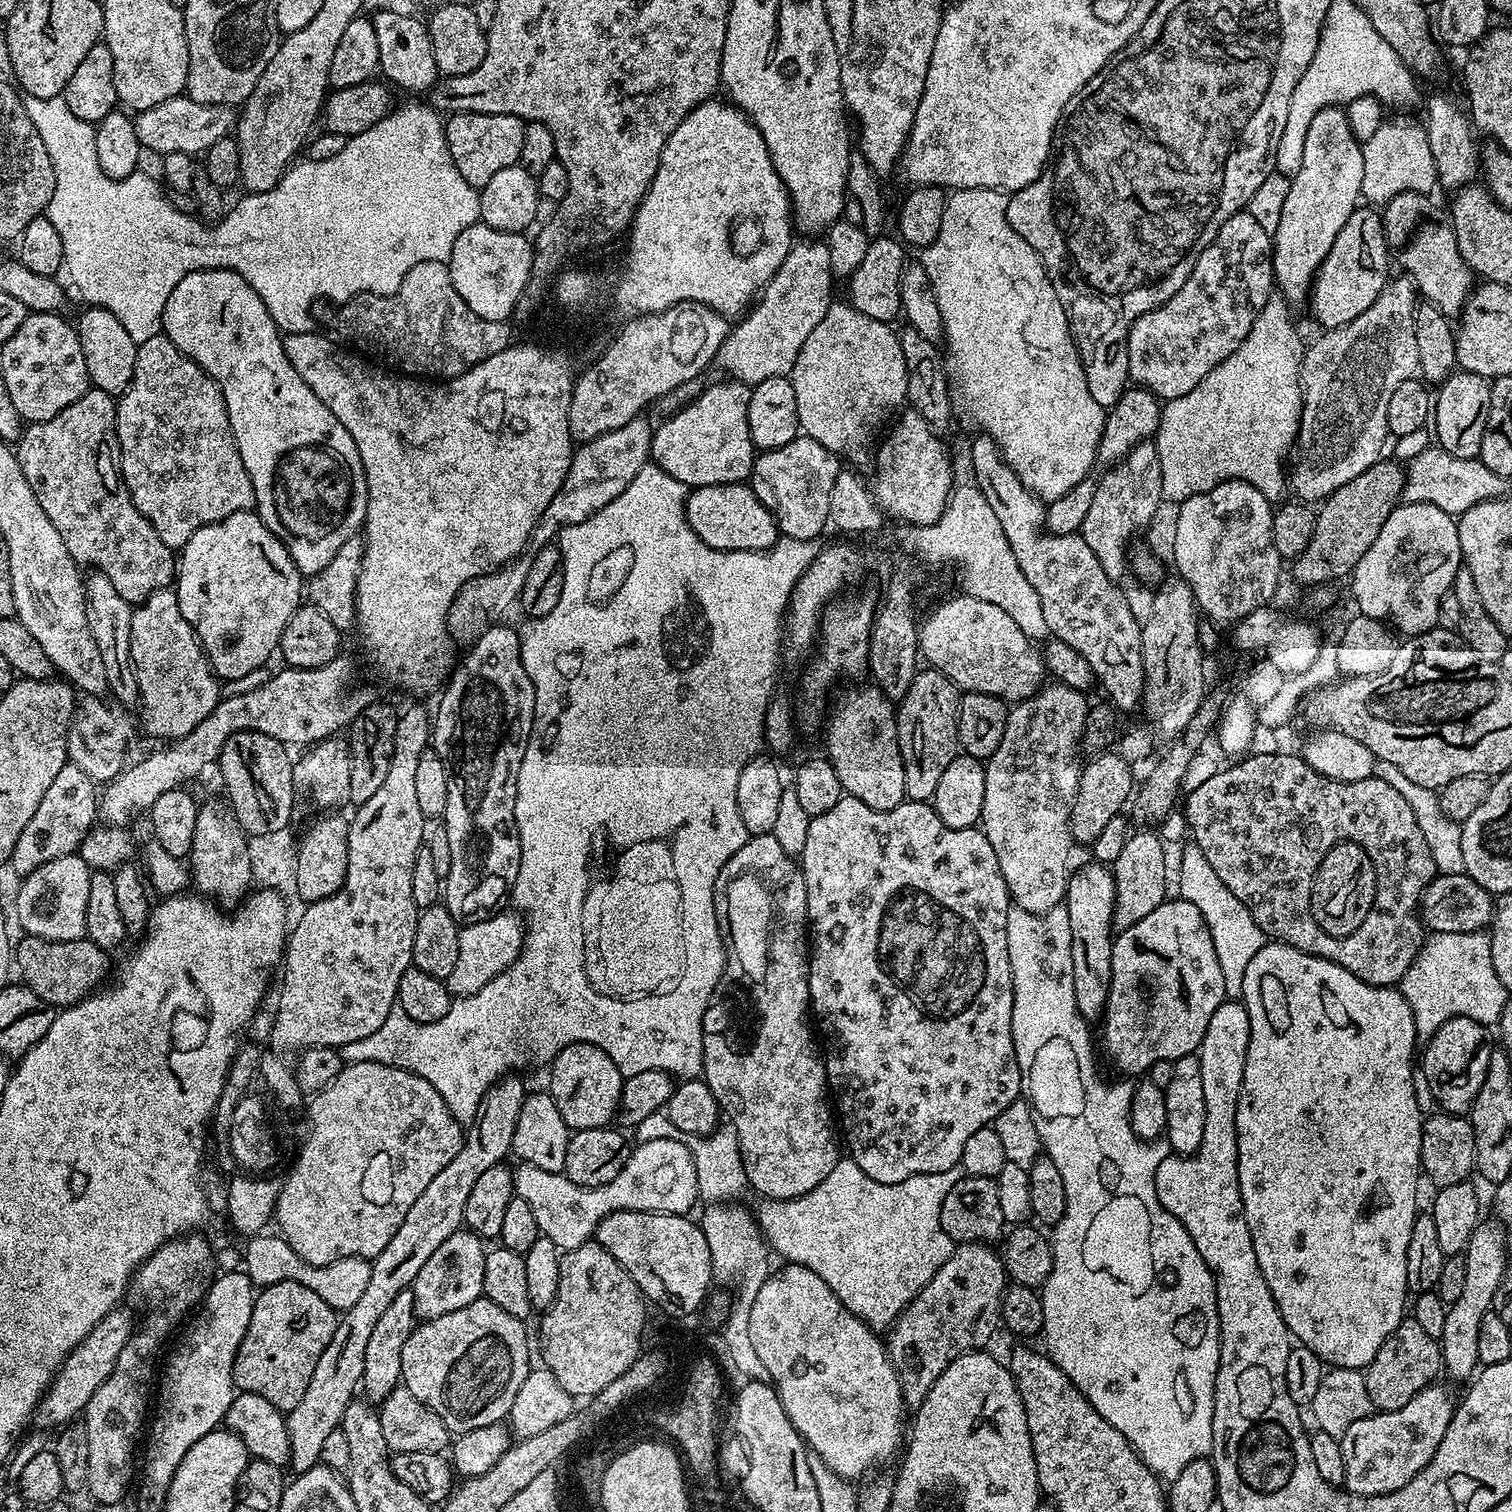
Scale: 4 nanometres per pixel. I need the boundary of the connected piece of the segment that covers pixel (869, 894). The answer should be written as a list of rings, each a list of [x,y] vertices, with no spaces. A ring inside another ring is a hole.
[[[845,794],[840,797],[838,806],[826,810],[826,814],[812,817],[810,830],[806,834],[802,871],[806,882],[810,925],[810,1012],[822,1037],[824,1075],[838,1113],[843,1143],[846,1148],[848,1143],[852,1151],[849,1152],[850,1158],[870,1178],[874,1178],[874,1182],[883,1184],[897,1184],[918,1174],[938,1174],[942,1170],[957,1167],[962,1158],[962,1146],[966,1146],[967,1140],[978,1130],[989,1127],[1011,1103],[1022,1096],[1012,1037],[1014,994],[1006,938],[1010,897],[998,866],[998,858],[994,855],[994,846],[990,846],[979,827],[954,830],[946,826],[931,803],[908,800],[894,806],[894,810],[879,812],[866,806],[866,802]]]

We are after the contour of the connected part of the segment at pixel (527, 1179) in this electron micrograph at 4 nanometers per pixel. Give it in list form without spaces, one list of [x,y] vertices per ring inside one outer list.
[[[658,1138],[645,1144],[637,1143],[632,1149],[632,1156],[626,1158],[626,1166],[622,1166],[618,1178],[614,1182],[606,1182],[606,1186],[594,1186],[583,1188],[563,1172],[551,1172],[550,1170],[538,1170],[538,1166],[520,1162],[515,1165],[512,1177],[516,1183],[516,1194],[522,1198],[522,1202],[530,1205],[534,1214],[534,1222],[538,1222],[540,1236],[554,1242],[554,1246],[564,1252],[572,1252],[578,1246],[589,1243],[596,1235],[596,1228],[606,1218],[615,1212],[666,1212],[670,1216],[682,1216],[691,1213],[691,1208],[698,1204],[700,1191],[698,1190],[698,1178],[696,1167],[692,1161],[692,1151],[685,1146],[683,1139]]]

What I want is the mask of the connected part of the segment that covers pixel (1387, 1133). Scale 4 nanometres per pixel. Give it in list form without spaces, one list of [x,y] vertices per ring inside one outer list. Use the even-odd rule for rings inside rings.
[[[1279,942],[1265,943],[1264,951],[1254,954],[1250,966],[1246,966],[1246,978],[1242,978],[1242,1003],[1250,1018],[1250,1046],[1246,1050],[1246,1070],[1242,1078],[1242,1090],[1238,1098],[1238,1114],[1236,1115],[1236,1132],[1238,1133],[1238,1186],[1242,1194],[1244,1217],[1246,1218],[1246,1226],[1250,1230],[1254,1254],[1258,1254],[1258,1266],[1262,1270],[1262,1278],[1266,1278],[1266,1286],[1270,1286],[1270,1294],[1274,1294],[1274,1302],[1286,1322],[1289,1333],[1303,1347],[1314,1350],[1314,1354],[1318,1354],[1318,1358],[1324,1361],[1325,1365],[1334,1368],[1359,1368],[1363,1370],[1368,1367],[1370,1362],[1374,1362],[1374,1354],[1378,1354],[1378,1350],[1382,1350],[1382,1342],[1386,1342],[1386,1338],[1390,1338],[1390,1334],[1394,1334],[1394,1330],[1399,1326],[1401,1320],[1405,1319],[1406,1305],[1410,1300],[1408,1283],[1406,1282],[1406,1246],[1410,1246],[1410,1230],[1414,1230],[1414,1222],[1418,1215],[1418,1209],[1416,1209],[1416,1187],[1419,1186],[1420,1180],[1422,1181],[1420,1147],[1422,1146],[1422,1130],[1424,1129],[1424,1121],[1418,1106],[1414,1082],[1412,1081],[1414,1075],[1412,1055],[1415,1052],[1417,1055],[1418,1052],[1418,1044],[1416,1048],[1418,1037],[1416,1027],[1414,1026],[1414,1016],[1404,996],[1395,987],[1375,988],[1373,984],[1362,982],[1362,978],[1350,974],[1350,970],[1346,970],[1334,962],[1317,960],[1315,956],[1299,952],[1296,948],[1291,948],[1289,944],[1281,944]],[[1268,956],[1277,956],[1276,964],[1280,968],[1276,968],[1275,962],[1268,960]],[[1315,976],[1316,996],[1320,999],[1316,1004],[1316,1008],[1320,1012],[1308,1012],[1312,1008],[1312,979]]]

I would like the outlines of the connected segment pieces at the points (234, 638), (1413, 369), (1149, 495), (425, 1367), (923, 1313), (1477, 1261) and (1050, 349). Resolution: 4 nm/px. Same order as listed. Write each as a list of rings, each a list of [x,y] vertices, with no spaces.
[[[249,510],[247,512],[235,512],[230,514],[230,518],[202,526],[186,541],[178,556],[178,571],[174,577],[174,591],[178,598],[178,606],[182,610],[182,618],[186,618],[186,622],[192,627],[200,643],[203,644],[204,653],[208,655],[208,661],[212,663],[213,672],[221,681],[231,682],[242,678],[242,674],[250,674],[250,670],[265,667],[269,663],[268,659],[271,658],[272,652],[274,656],[274,653],[279,649],[282,630],[286,630],[286,622],[290,622],[290,618],[302,603],[302,577],[299,570],[296,569],[296,564],[290,558],[288,547],[264,525],[259,514]]]
[[[1389,279],[1384,285],[1384,289],[1378,294],[1378,298],[1374,298],[1374,302],[1370,306],[1366,306],[1366,310],[1362,310],[1362,314],[1358,314],[1358,318],[1354,318],[1352,322],[1346,322],[1346,326],[1341,328],[1327,329],[1316,341],[1310,343],[1304,349],[1304,355],[1300,361],[1300,389],[1302,390],[1302,398],[1304,405],[1302,406],[1302,414],[1300,415],[1300,434],[1298,437],[1298,452],[1300,448],[1300,457],[1296,460],[1296,469],[1290,472],[1290,488],[1294,493],[1295,499],[1300,502],[1323,502],[1328,499],[1332,493],[1337,492],[1339,488],[1346,482],[1350,482],[1354,478],[1358,478],[1358,474],[1365,472],[1371,464],[1381,459],[1384,443],[1390,440],[1388,431],[1388,423],[1386,422],[1386,409],[1390,406],[1390,397],[1393,396],[1394,390],[1398,390],[1398,386],[1402,386],[1402,382],[1413,379],[1420,371],[1420,363],[1418,362],[1418,342],[1414,338],[1414,314],[1418,303],[1418,292],[1414,287],[1411,279],[1404,280]]]
[[[1141,442],[1136,444],[1126,453],[1124,459],[1115,466],[1109,467],[1104,477],[1096,480],[1094,490],[1094,502],[1090,502],[1090,510],[1086,514],[1086,522],[1082,522],[1079,535],[1084,537],[1086,546],[1094,550],[1095,557],[1102,564],[1102,570],[1114,581],[1123,581],[1125,572],[1130,568],[1130,547],[1128,543],[1132,540],[1132,535],[1139,528],[1144,528],[1152,520],[1152,515],[1156,512],[1156,507],[1162,504],[1162,468],[1158,462],[1158,450],[1155,443]]]
[[[483,1298],[470,1302],[470,1306],[462,1306],[462,1310],[417,1323],[410,1338],[406,1338],[406,1346],[402,1346],[400,1378],[403,1387],[408,1388],[418,1402],[430,1406],[430,1410],[446,1422],[449,1433],[459,1434],[478,1430],[478,1426],[499,1424],[514,1406],[518,1386],[526,1382],[530,1371],[528,1332],[524,1327],[525,1321],[506,1314],[506,1310]]]
[[[986,1244],[955,1245],[950,1258],[946,1258],[942,1266],[938,1266],[938,1274],[934,1274],[934,1278],[930,1278],[930,1282],[922,1286],[920,1293],[897,1316],[895,1324],[887,1329],[888,1356],[892,1359],[892,1365],[900,1379],[904,1402],[909,1409],[915,1410],[920,1407],[920,1403],[926,1398],[926,1394],[930,1394],[942,1370],[946,1370],[946,1366],[950,1366],[954,1358],[958,1358],[963,1352],[988,1346],[996,1327],[1001,1327],[1004,1293],[1009,1278],[1004,1270],[1001,1253],[997,1249],[995,1252],[994,1249],[995,1247]]]
[[[1491,1223],[1477,1224],[1468,1243],[1468,1249],[1462,1253],[1466,1266],[1466,1283],[1462,1286],[1462,1295],[1458,1297],[1458,1302],[1448,1305],[1446,1323],[1442,1325],[1442,1334],[1439,1338],[1443,1371],[1449,1372],[1456,1380],[1464,1380],[1463,1382],[1473,1379],[1480,1364],[1478,1330],[1482,1327],[1484,1315],[1492,1311],[1494,1294],[1498,1294],[1498,1286],[1510,1262],[1508,1256],[1510,1245],[1504,1240],[1504,1233],[1499,1223]]]
[[[962,188],[953,191],[945,199],[944,213],[942,214],[942,226],[938,230],[938,236],[930,242],[922,252],[922,263],[926,274],[930,278],[930,286],[934,290],[934,298],[938,302],[938,310],[944,323],[943,343],[946,348],[946,373],[949,387],[954,389],[955,399],[964,407],[968,420],[980,427],[979,431],[989,436],[998,446],[1004,463],[1012,468],[1020,481],[1032,491],[1033,496],[1039,496],[1045,502],[1051,502],[1062,498],[1066,490],[1074,490],[1078,482],[1089,479],[1092,464],[1097,463],[1096,451],[1102,438],[1104,429],[1104,417],[1106,410],[1090,398],[1090,390],[1086,382],[1084,368],[1080,364],[1080,355],[1076,352],[1076,344],[1072,341],[1072,329],[1068,326],[1066,310],[1062,310],[1062,302],[1058,302],[1058,294],[1054,294],[1054,286],[1044,269],[1044,263],[1038,258],[1038,254],[1010,226],[1006,218],[1006,206],[1010,199],[1009,193],[1000,191],[999,188]]]

